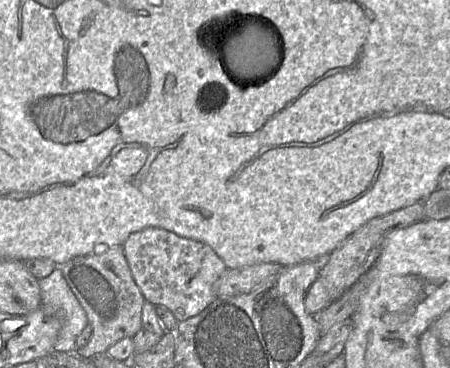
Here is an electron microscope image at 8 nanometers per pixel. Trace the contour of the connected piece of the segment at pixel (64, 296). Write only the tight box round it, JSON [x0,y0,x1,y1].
[38,266,88,352]

